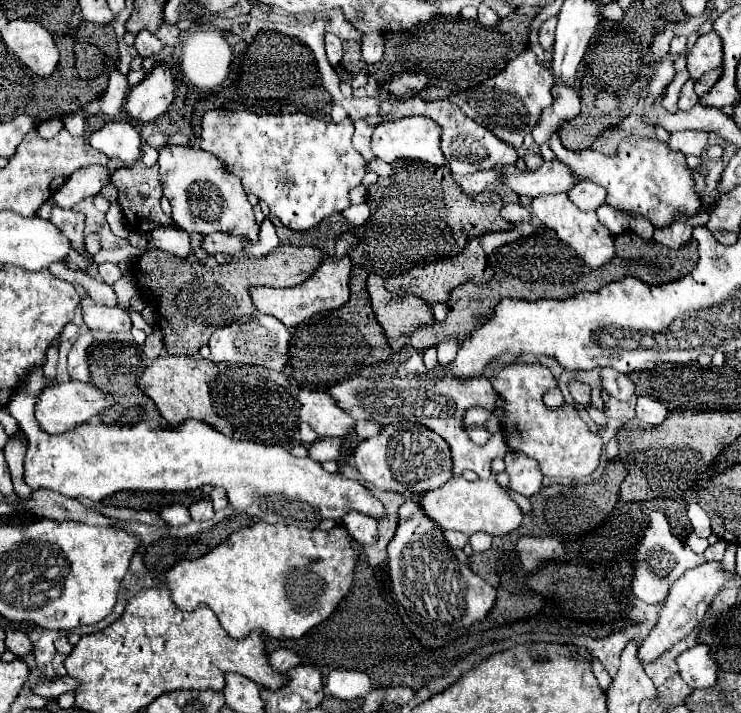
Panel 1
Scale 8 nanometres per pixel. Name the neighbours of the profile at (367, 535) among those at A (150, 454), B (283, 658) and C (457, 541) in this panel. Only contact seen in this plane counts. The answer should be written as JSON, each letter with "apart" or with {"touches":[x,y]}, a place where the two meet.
{"A":{"touches":[359,513]},"B":"apart","C":"apart"}

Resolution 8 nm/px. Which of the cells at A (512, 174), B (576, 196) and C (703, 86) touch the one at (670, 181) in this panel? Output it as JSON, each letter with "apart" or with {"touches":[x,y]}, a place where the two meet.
{"A":{"touches":[569,168]},"B":{"touches":[599,185]},"C":"apart"}

